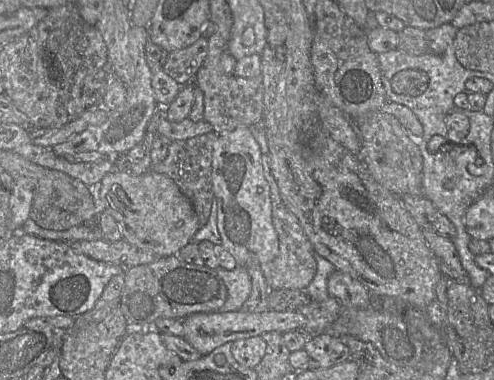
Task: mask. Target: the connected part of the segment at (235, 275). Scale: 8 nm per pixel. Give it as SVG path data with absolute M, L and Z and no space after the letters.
M237 265L233 270L218 267L216 271L227 288L227 299L218 312L239 311L250 296L252 287L246 268Z

